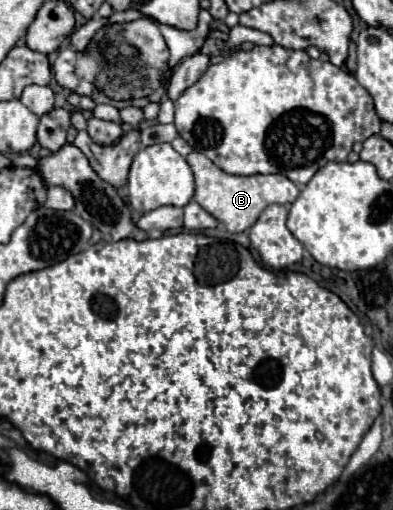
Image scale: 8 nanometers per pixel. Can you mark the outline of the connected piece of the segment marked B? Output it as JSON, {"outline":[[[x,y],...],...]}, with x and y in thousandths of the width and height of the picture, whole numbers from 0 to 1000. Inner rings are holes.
{"outline":[[[489,298],[473,306],[494,349],[499,349],[499,376],[494,392],[529,412],[555,435],[575,443],[580,455],[621,455],[631,451],[662,424],[662,416],[687,400],[743,400],[763,373],[758,365],[718,341],[641,341],[641,345],[595,345],[565,337],[545,318],[534,318],[519,302]]]}

